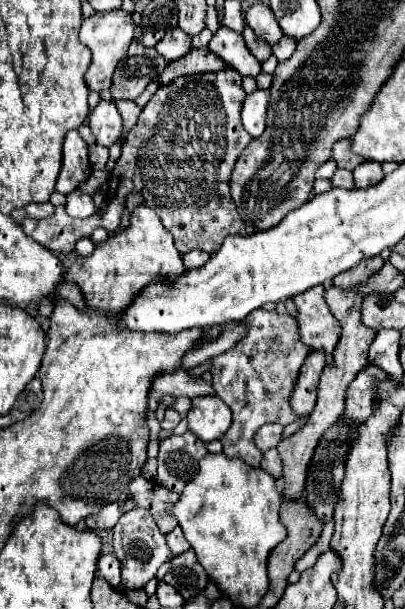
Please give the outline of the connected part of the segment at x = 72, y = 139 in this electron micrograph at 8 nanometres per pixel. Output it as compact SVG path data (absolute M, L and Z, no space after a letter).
M68 131L64 137L64 155L62 155L62 171L56 181L56 191L68 195L88 179L90 175L90 161L88 161L88 147L78 135L78 131Z

